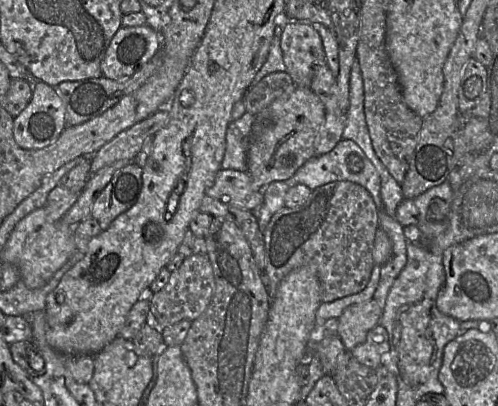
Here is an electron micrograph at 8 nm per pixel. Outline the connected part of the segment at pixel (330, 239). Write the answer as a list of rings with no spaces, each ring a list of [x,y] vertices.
[[[352,181],[324,184],[312,190],[302,206],[282,208],[271,217],[263,232],[264,272],[269,278],[270,299],[284,277],[303,266],[315,267],[321,302],[332,302],[362,291],[375,265],[373,247],[378,228],[379,214],[372,195]]]

